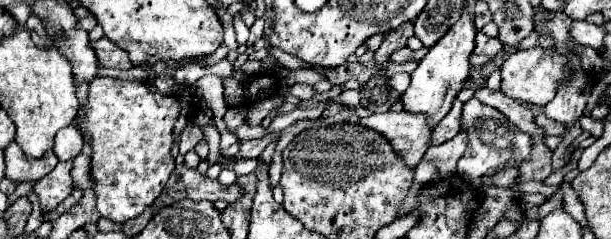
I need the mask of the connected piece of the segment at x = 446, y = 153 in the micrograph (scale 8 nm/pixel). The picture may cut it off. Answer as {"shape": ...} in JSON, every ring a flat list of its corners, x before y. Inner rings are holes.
{"shape":[[461,130,453,140,447,140,439,146,431,146,425,152,425,158,435,160,441,176,451,176,451,174,455,174,455,164,457,164,461,152,465,150,463,142,467,142,467,132,465,130]]}

